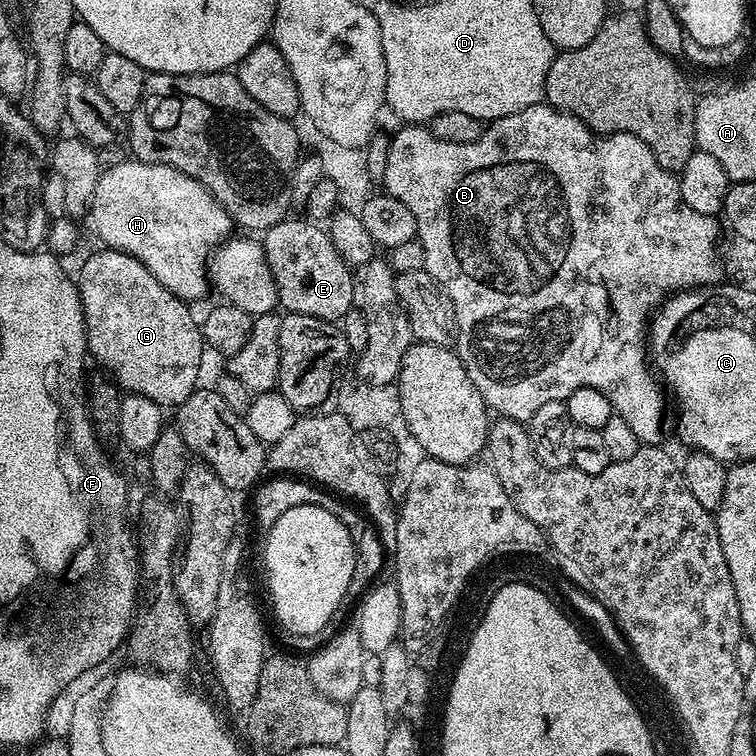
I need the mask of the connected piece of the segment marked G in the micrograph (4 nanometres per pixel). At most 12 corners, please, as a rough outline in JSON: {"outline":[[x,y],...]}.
{"outline":[[138,258],[78,272],[88,351],[125,393],[175,410],[201,325]]}

